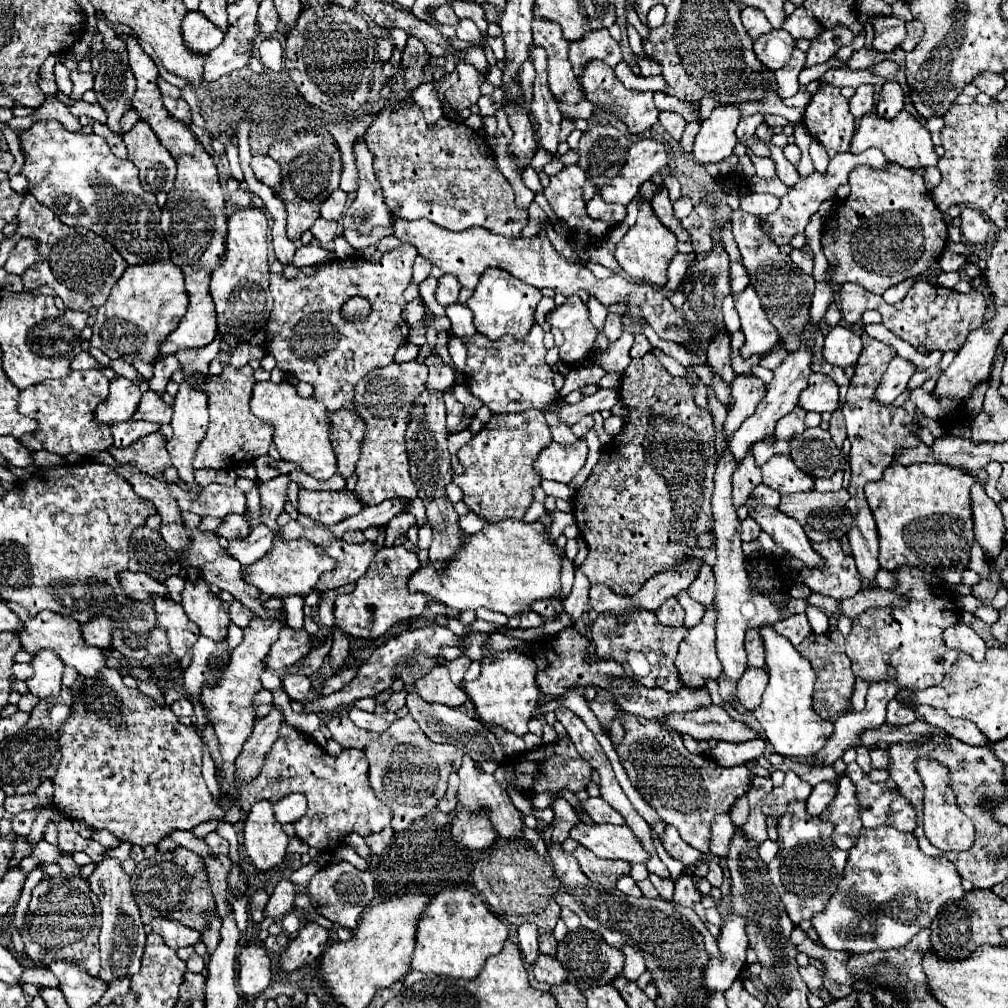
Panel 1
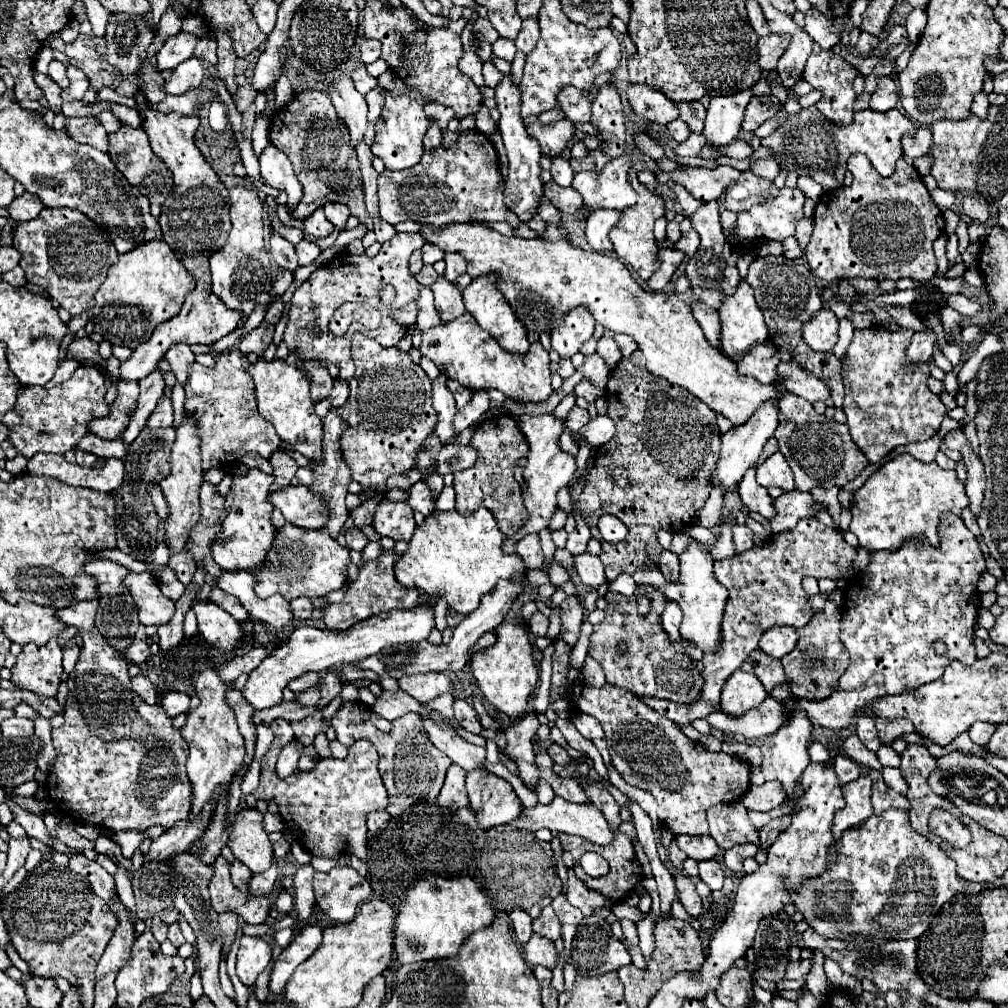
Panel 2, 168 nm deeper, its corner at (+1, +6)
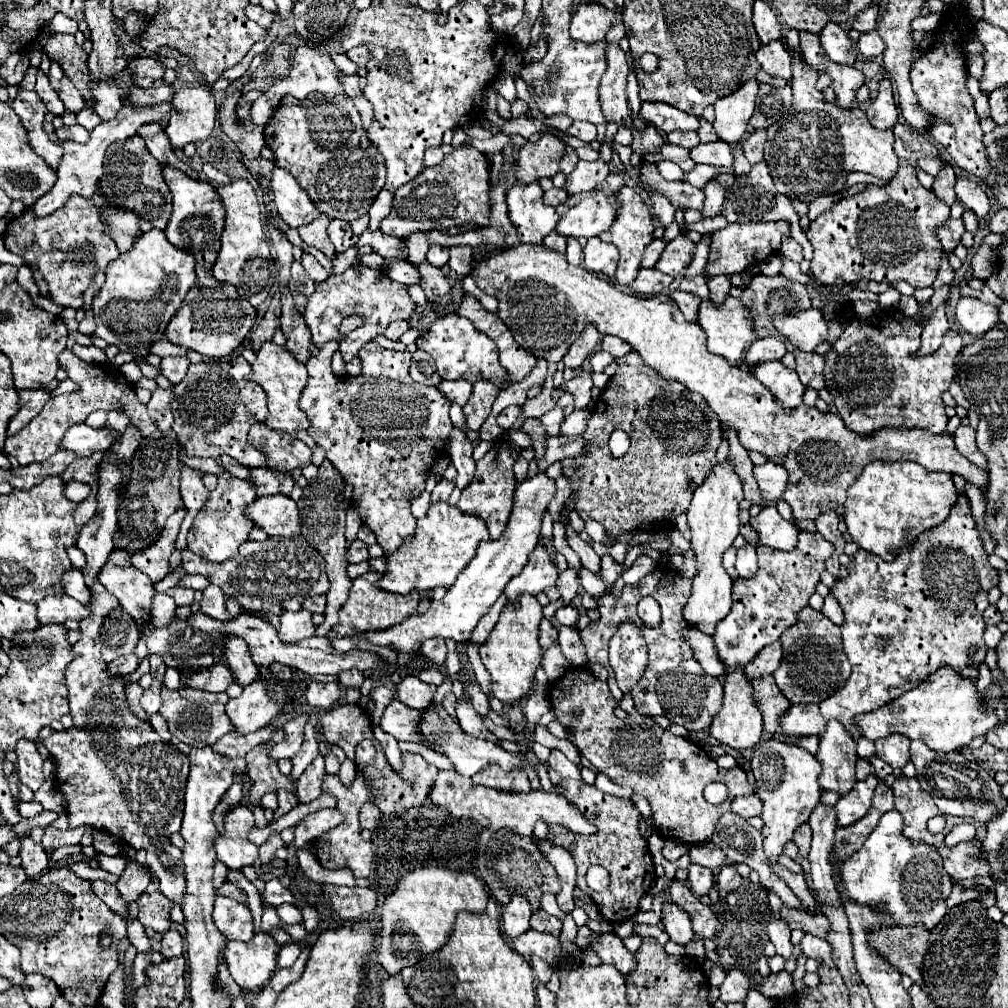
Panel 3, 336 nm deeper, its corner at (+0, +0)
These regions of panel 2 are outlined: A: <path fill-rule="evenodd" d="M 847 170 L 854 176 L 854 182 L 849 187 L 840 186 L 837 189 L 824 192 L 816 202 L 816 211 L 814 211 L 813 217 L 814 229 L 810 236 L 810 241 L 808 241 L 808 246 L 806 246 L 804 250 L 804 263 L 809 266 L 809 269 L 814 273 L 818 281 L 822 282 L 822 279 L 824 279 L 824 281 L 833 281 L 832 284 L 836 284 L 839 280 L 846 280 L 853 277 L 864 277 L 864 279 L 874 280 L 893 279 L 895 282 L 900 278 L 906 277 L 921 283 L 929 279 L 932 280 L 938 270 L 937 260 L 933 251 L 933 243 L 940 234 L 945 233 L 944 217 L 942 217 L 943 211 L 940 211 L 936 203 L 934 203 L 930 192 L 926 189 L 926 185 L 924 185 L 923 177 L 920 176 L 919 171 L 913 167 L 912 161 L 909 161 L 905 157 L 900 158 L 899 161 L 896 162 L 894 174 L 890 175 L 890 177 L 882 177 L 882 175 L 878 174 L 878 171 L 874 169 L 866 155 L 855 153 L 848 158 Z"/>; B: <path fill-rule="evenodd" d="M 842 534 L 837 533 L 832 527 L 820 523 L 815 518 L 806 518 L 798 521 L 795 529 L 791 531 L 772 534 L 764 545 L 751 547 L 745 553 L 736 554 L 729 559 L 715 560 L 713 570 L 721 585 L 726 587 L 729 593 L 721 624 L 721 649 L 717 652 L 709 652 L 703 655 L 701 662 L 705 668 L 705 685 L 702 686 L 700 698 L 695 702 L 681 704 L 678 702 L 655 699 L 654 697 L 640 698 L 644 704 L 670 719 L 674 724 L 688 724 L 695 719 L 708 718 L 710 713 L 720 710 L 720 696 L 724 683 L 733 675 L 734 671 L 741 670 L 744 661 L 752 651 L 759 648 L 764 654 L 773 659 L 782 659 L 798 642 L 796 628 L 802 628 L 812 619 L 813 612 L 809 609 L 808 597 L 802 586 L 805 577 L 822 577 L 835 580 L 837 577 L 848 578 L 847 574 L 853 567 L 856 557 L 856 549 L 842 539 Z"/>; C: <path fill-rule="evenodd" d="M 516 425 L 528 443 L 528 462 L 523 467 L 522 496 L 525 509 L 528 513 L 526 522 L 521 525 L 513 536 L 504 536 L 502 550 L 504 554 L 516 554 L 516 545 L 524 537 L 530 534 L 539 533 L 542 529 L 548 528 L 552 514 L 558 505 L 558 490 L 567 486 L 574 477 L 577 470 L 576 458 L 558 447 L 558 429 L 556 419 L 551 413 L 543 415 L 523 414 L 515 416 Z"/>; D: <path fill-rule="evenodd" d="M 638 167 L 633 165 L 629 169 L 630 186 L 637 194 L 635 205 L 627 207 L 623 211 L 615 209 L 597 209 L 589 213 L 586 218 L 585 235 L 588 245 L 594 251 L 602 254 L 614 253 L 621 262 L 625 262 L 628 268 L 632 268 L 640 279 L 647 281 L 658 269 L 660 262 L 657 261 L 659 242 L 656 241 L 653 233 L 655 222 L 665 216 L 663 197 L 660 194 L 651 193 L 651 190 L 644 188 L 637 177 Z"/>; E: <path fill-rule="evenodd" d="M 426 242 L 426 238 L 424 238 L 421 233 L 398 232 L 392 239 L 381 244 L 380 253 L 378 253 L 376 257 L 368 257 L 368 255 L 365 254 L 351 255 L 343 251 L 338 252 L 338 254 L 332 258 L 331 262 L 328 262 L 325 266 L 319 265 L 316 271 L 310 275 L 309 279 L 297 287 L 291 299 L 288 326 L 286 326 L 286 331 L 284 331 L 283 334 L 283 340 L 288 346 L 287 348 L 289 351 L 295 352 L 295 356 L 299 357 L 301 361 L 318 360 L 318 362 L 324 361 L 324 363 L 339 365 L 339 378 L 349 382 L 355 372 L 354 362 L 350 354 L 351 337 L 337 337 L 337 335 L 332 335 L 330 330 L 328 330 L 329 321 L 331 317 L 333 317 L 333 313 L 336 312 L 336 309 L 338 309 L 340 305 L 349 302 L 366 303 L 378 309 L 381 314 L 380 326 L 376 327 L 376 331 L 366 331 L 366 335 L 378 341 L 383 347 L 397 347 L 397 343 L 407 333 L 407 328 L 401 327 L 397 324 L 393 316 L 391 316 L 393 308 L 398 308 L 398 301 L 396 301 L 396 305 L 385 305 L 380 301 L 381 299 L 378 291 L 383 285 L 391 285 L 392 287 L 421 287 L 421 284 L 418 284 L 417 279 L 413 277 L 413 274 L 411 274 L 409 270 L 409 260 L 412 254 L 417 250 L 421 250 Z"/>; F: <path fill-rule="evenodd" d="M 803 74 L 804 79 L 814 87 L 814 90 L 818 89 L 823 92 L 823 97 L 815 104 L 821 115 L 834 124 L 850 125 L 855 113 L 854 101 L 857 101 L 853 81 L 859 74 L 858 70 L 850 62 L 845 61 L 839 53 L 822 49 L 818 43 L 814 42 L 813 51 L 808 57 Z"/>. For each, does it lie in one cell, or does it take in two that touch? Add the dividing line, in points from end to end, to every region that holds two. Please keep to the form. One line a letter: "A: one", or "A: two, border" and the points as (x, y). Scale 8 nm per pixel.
A: one
B: two, border (795, 628), (787, 625), (772, 626), (761, 636), (757, 644), (758, 647)
C: one
D: two, border (622, 211), (617, 222), (608, 233), (612, 242), (613, 252)
E: one
F: one

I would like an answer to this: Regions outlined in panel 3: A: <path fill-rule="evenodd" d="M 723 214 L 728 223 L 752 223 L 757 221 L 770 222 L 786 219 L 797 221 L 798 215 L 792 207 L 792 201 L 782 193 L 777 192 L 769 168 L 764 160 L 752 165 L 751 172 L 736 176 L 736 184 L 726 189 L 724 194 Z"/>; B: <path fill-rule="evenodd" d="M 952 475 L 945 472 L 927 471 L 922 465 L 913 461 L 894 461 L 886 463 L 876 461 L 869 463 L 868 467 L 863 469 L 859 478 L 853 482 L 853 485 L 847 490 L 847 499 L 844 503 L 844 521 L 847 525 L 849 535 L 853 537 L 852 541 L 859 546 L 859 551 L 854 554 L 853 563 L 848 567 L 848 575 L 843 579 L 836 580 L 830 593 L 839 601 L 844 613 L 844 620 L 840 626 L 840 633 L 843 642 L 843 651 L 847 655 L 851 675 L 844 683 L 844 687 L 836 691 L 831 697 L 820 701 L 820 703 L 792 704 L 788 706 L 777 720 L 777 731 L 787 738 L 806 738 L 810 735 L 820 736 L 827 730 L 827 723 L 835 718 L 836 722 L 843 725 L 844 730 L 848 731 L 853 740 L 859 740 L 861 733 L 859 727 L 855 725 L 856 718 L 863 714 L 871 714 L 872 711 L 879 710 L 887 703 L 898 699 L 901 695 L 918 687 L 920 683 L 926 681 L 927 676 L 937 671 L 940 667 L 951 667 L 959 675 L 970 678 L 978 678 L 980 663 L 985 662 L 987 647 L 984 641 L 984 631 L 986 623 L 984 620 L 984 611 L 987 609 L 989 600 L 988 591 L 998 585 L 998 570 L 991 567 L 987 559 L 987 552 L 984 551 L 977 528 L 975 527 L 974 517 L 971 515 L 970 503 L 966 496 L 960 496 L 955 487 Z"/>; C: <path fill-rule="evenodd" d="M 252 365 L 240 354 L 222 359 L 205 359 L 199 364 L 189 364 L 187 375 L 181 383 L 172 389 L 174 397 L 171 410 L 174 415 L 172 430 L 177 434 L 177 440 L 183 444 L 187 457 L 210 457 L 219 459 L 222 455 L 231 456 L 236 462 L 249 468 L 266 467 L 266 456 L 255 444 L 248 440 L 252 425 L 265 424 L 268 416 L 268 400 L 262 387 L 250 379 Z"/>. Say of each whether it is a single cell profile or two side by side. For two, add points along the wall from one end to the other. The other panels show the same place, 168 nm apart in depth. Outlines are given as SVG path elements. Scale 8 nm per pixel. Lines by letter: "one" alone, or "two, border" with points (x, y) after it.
A: one
B: two, border (960, 496), (940, 523), (923, 530), (890, 560), (884, 560), (874, 553), (860, 549)
C: one

